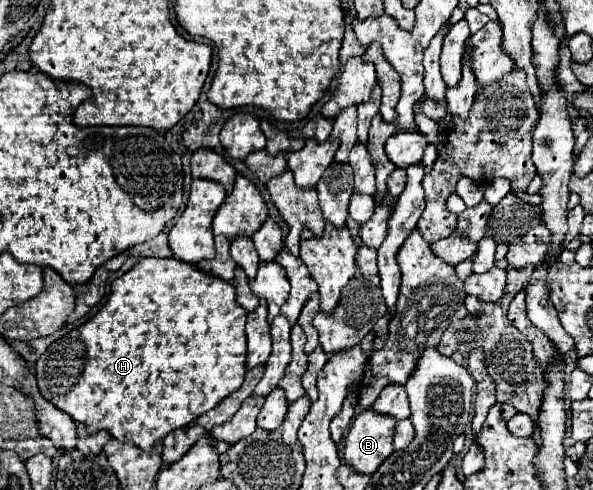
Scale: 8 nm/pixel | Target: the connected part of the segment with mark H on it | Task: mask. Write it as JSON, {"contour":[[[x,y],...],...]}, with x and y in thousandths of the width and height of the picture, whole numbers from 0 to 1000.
{"contour":[[[243,527],[236,531],[219,555],[196,567],[189,576],[189,596],[182,616],[138,665],[125,669],[121,678],[108,682],[101,694],[88,698],[84,710],[64,731],[61,739],[61,771],[64,792],[78,816],[84,816],[94,833],[118,845],[125,861],[145,865],[145,882],[159,886],[165,878],[182,878],[196,898],[219,902],[239,918],[253,918],[256,906],[270,894],[277,894],[283,882],[317,869],[324,857],[331,857],[337,845],[358,837],[374,812],[401,796],[415,767],[415,686],[411,686],[411,661],[415,661],[418,637],[398,616],[398,592],[388,576],[368,571],[347,555],[341,555],[334,543],[307,535],[300,527]]]}

